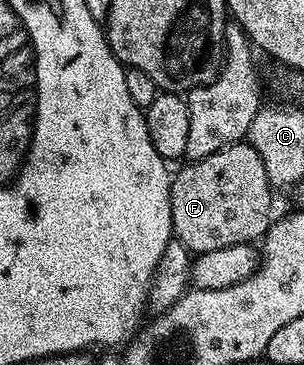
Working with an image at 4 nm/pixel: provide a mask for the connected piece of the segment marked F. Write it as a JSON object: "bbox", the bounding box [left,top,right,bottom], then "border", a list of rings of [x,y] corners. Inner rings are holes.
{"bbox":[170,141,274,256],"border":[[[247,141],[233,143],[224,149],[220,149],[216,153],[212,153],[208,157],[195,159],[187,162],[185,165],[187,167],[182,167],[179,171],[175,170],[173,172],[170,181],[170,204],[172,205],[174,238],[182,242],[190,253],[193,253],[195,256],[200,256],[204,253],[212,253],[216,249],[228,249],[228,245],[240,245],[241,243],[253,244],[255,242],[254,239],[261,240],[263,236],[265,236],[266,232],[269,231],[272,222],[272,216],[270,216],[270,214],[274,211],[274,199],[270,196],[272,186],[269,181],[269,175],[265,172],[264,161],[260,159],[260,155],[257,153],[256,149],[253,148],[251,143]]]}

